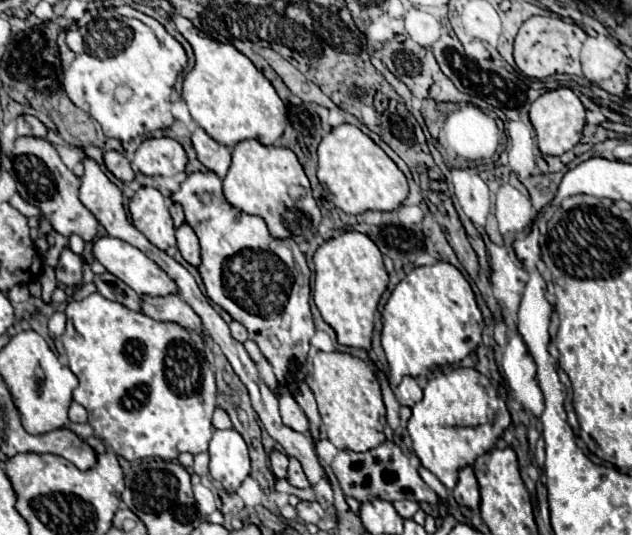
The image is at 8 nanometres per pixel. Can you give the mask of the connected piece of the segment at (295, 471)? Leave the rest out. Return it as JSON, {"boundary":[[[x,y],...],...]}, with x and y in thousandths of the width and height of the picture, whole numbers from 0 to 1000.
{"boundary":[[[459,854],[456,892],[453,892],[453,895],[456,895],[459,907],[465,907],[465,910],[472,910],[472,914],[487,914],[487,910],[491,910],[491,903],[487,903],[481,880],[478,880],[478,869],[475,869],[465,854]]]}

